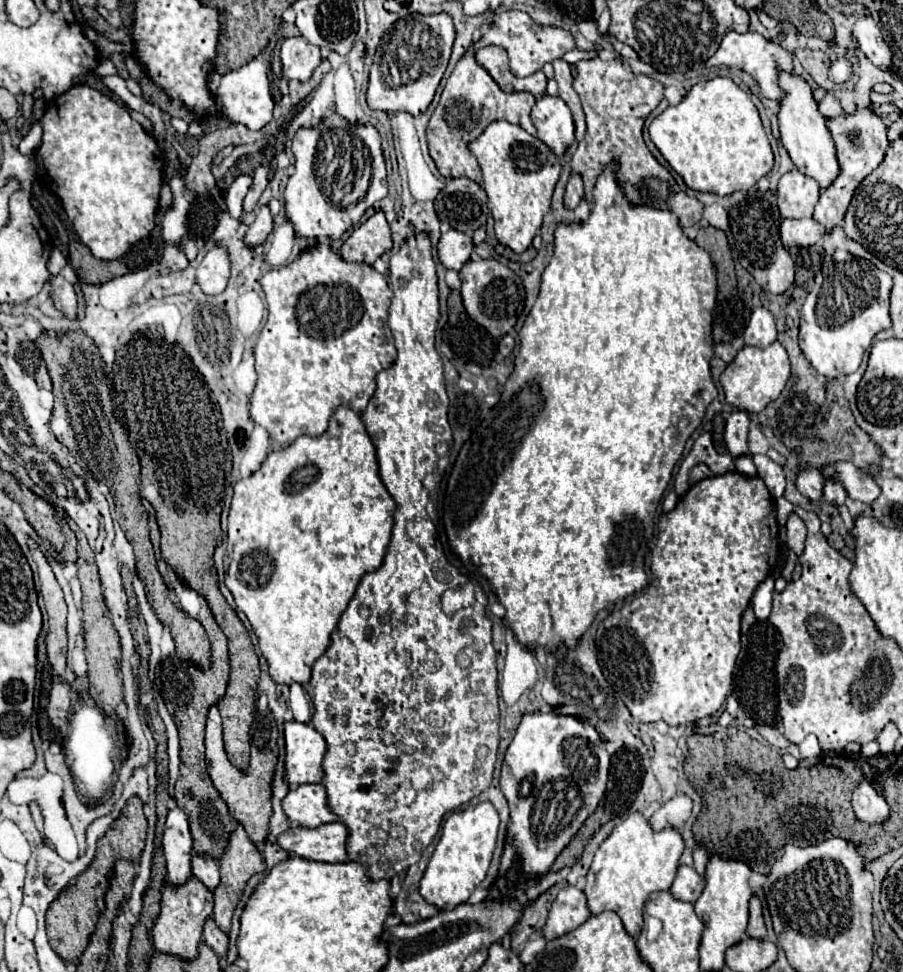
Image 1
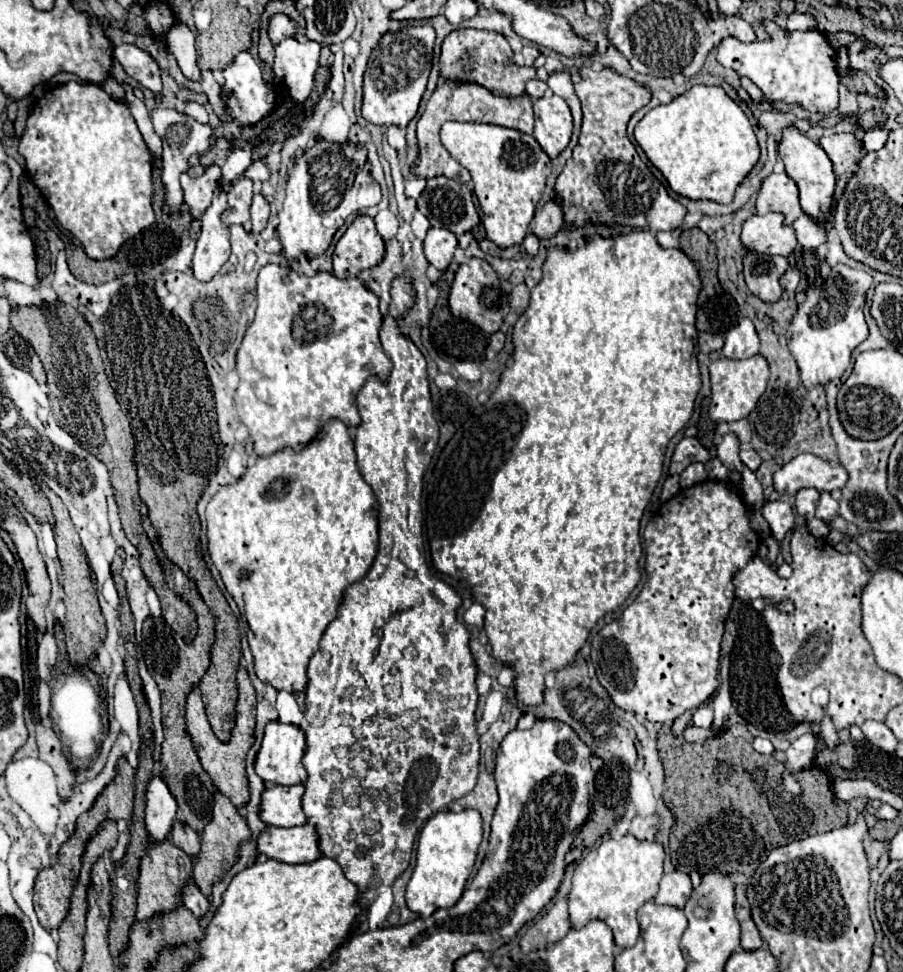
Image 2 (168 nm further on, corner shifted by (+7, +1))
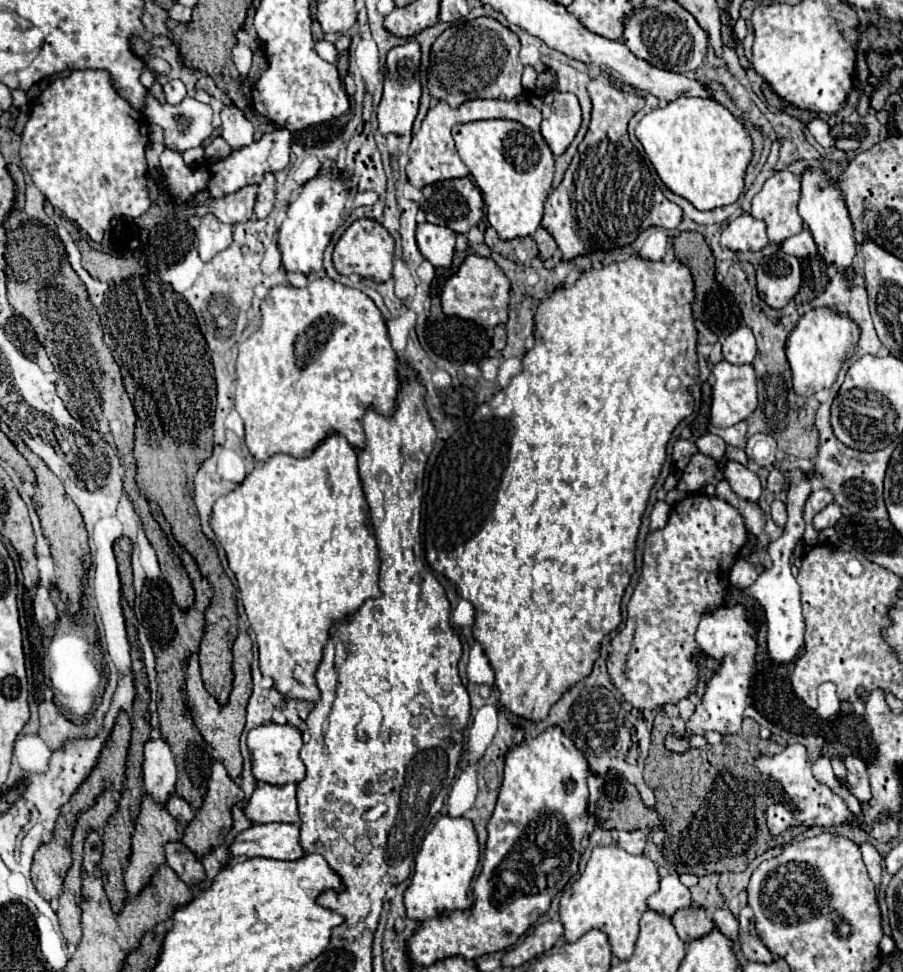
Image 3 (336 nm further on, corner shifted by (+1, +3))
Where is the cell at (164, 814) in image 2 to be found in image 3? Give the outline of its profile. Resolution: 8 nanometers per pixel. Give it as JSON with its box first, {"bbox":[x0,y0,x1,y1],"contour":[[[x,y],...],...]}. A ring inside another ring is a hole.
{"bbox":[144,739,176,805],"contour":[[[164,739],[148,741],[144,747],[144,791],[150,795],[156,803],[166,805],[170,795],[176,787],[176,765],[174,755],[170,753],[170,747]]]}

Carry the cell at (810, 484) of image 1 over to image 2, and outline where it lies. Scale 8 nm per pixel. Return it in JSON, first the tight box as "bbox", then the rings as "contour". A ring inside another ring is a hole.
{"bbox":[796,489,820,521],"contour":[[[800,489],[796,493],[796,511],[804,521],[814,517],[814,509],[816,509],[818,499],[820,499],[820,493],[816,489]]]}

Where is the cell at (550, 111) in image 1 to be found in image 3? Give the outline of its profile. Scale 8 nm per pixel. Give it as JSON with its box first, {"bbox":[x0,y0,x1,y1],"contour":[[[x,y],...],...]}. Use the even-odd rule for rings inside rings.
{"bbox":[542,91,580,157],"contour":[[[548,91],[542,105],[542,135],[552,149],[554,157],[560,157],[572,143],[580,129],[580,105],[574,93]]]}

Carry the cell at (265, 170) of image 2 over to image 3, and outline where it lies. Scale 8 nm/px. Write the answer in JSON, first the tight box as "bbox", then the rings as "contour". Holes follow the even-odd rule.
{"bbox":[160,129,290,205],"contour":[[[274,129],[272,133],[264,135],[260,141],[254,141],[250,147],[244,147],[242,151],[234,151],[230,153],[230,157],[218,161],[218,163],[206,163],[200,165],[192,171],[192,167],[186,167],[182,161],[182,155],[176,151],[166,149],[160,155],[160,165],[162,165],[162,173],[166,177],[166,187],[168,191],[178,197],[182,203],[186,205],[204,205],[210,203],[212,199],[220,199],[226,197],[238,189],[242,189],[244,185],[252,185],[252,183],[262,183],[264,173],[276,173],[288,167],[290,163],[290,131],[288,129]]]}

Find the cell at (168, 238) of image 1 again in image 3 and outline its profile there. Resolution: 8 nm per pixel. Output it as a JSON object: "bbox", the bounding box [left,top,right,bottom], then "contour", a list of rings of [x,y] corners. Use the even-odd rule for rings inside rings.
{"bbox":[144,91,214,153],"contour":[[[146,91],[146,99],[144,99],[144,115],[150,123],[156,123],[164,129],[164,145],[166,149],[170,151],[176,151],[176,153],[182,153],[186,149],[192,149],[192,147],[200,147],[204,143],[204,139],[208,139],[214,131],[212,127],[212,109],[210,105],[204,105],[204,103],[198,103],[196,99],[192,97],[186,97],[182,103],[178,105],[160,105],[158,99]]]}

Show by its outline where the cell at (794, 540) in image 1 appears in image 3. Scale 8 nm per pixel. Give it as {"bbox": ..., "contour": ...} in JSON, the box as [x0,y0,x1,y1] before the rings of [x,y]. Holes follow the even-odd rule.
{"bbox":[770,499,788,527],"contour":[[[774,499],[770,515],[772,515],[772,519],[774,519],[774,523],[776,523],[778,527],[784,527],[784,525],[786,525],[786,521],[788,521],[788,513],[786,513],[786,503],[784,503],[784,501],[780,501],[780,499]]]}

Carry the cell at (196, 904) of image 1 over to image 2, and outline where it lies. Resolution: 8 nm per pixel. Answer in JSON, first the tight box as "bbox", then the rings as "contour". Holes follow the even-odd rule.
{"bbox":[136,839,192,919],"contour":[[[170,839],[156,843],[150,841],[144,857],[140,859],[140,875],[138,875],[138,895],[136,895],[136,919],[150,919],[158,911],[172,911],[180,901],[180,889],[184,883],[192,879],[192,859],[180,847],[172,845]]]}

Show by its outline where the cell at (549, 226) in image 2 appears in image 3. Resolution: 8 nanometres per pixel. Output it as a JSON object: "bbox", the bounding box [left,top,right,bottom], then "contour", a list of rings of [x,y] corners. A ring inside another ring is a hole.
{"bbox":[534,227,558,261],"contour":[[[540,227],[540,229],[534,233],[534,241],[536,241],[538,249],[540,249],[540,259],[542,259],[542,261],[548,259],[548,257],[554,257],[554,255],[556,255],[558,245],[556,245],[552,233],[546,231],[544,227]]]}

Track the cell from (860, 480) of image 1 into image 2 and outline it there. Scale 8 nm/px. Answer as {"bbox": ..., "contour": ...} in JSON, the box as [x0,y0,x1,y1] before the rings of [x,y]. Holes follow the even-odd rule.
{"bbox":[774,453,848,495],"contour":[[[810,453],[796,455],[774,473],[774,489],[780,495],[794,495],[806,487],[814,487],[818,491],[834,491],[842,489],[846,481],[848,473],[842,465],[832,467],[828,461]]]}

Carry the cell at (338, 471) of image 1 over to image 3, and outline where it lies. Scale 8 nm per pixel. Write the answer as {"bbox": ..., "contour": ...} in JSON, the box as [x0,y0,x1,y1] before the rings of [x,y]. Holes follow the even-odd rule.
{"bbox":[210,433,378,701],"contour":[[[334,433],[326,437],[310,457],[296,459],[292,455],[276,453],[268,461],[258,463],[250,475],[246,475],[244,483],[240,483],[232,493],[224,495],[214,503],[214,511],[210,517],[210,527],[216,533],[218,543],[222,545],[228,565],[238,581],[238,589],[242,595],[242,603],[246,609],[246,617],[250,621],[252,631],[256,633],[256,643],[258,643],[258,653],[260,653],[260,671],[262,675],[270,675],[274,679],[274,687],[286,697],[286,699],[306,699],[306,701],[316,701],[320,697],[314,673],[320,665],[322,659],[322,649],[326,641],[330,639],[328,631],[334,621],[348,619],[350,613],[354,613],[366,599],[378,597],[378,547],[376,547],[376,537],[370,529],[370,519],[368,519],[368,501],[364,495],[364,487],[358,475],[358,455],[356,449],[346,441],[346,437]]]}

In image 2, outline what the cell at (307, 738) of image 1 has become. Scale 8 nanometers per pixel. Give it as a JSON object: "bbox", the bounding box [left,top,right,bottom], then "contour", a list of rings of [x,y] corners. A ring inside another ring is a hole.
{"bbox":[254,721,308,785],"contour":[[[272,721],[264,727],[264,737],[262,737],[262,745],[258,749],[256,761],[254,761],[254,769],[266,785],[298,785],[298,783],[304,783],[308,777],[306,769],[302,765],[304,749],[306,749],[306,737],[304,737],[300,727]]]}

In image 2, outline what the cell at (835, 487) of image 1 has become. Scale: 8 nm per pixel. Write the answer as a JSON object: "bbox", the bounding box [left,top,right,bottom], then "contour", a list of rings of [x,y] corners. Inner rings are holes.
{"bbox":[816,493,838,523],"contour":[[[822,493],[818,507],[816,507],[816,517],[822,519],[824,523],[830,523],[838,515],[838,501],[832,499],[830,493]]]}

